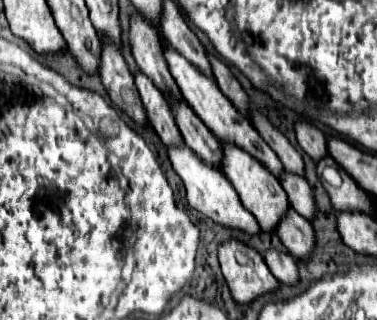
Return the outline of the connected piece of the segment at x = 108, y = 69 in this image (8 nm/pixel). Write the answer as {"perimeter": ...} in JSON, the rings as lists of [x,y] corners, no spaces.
{"perimeter":[[[98,36],[102,50],[100,50],[100,78],[102,84],[106,86],[112,102],[124,110],[132,120],[138,124],[148,124],[148,118],[144,114],[144,108],[140,106],[140,96],[136,94],[134,86],[134,76],[130,74],[120,48],[108,38],[108,36]]]}

